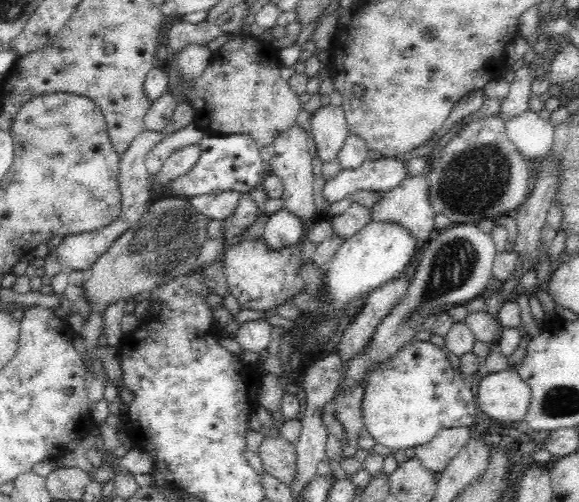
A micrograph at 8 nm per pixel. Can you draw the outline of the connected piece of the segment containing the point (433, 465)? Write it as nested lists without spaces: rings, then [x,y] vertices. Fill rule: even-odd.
[[[468,426],[445,428],[427,444],[415,447],[415,456],[427,470],[441,473],[470,438]]]

